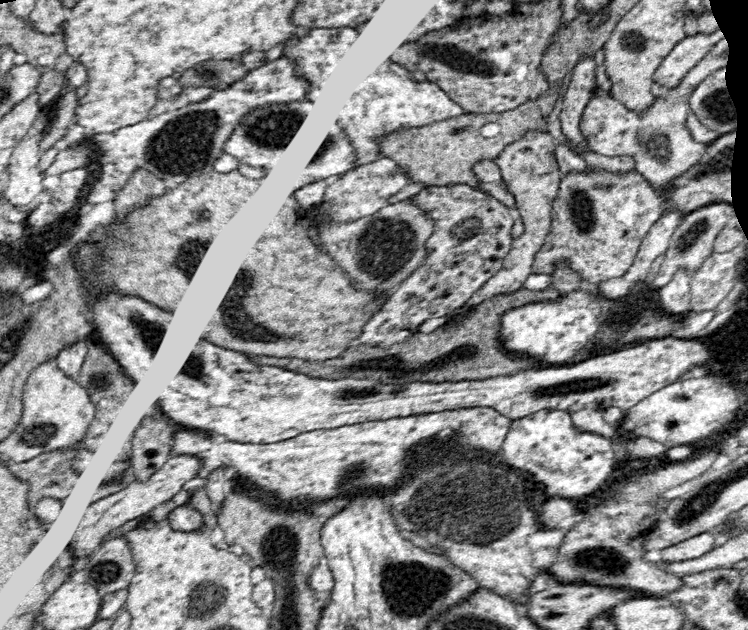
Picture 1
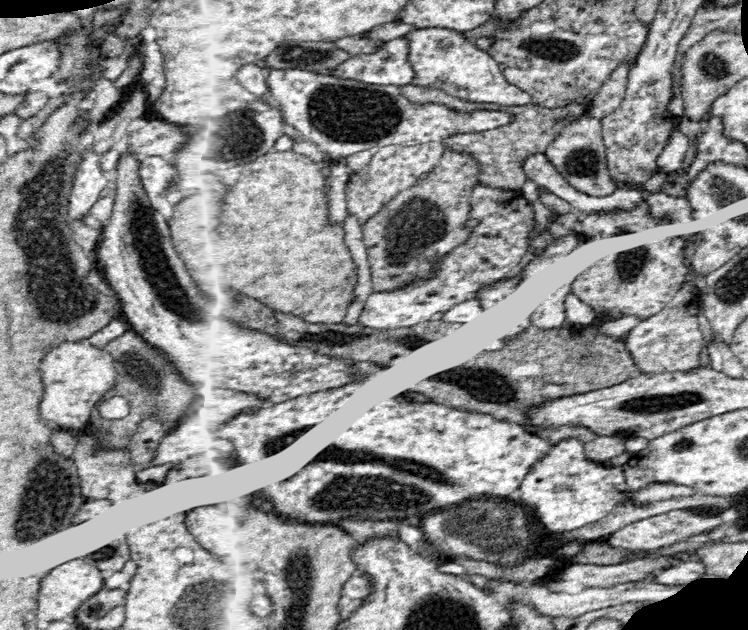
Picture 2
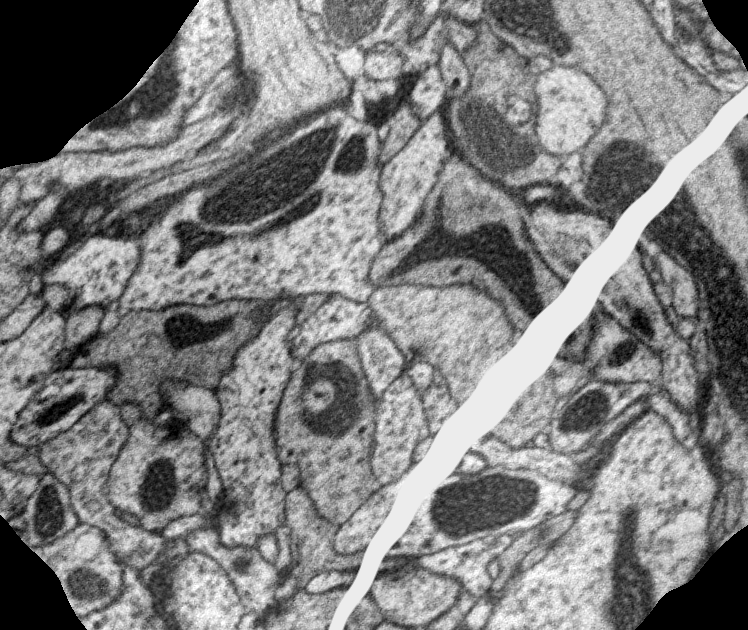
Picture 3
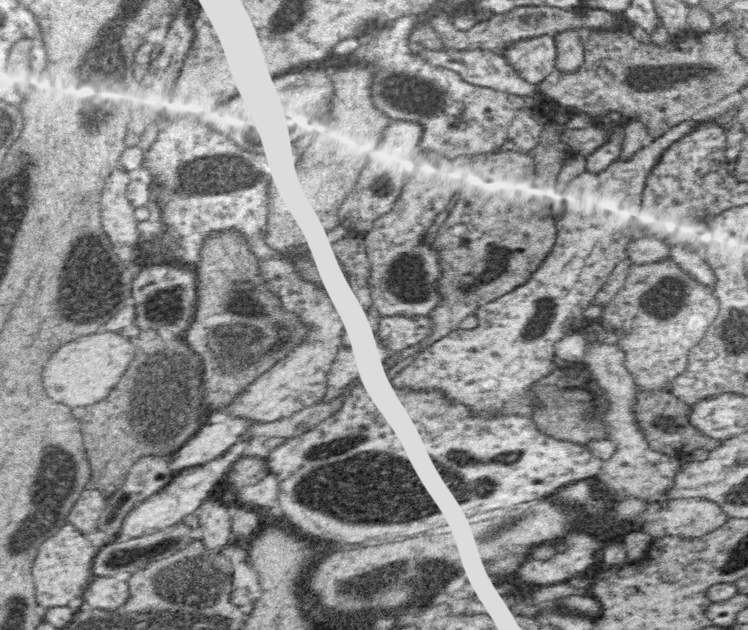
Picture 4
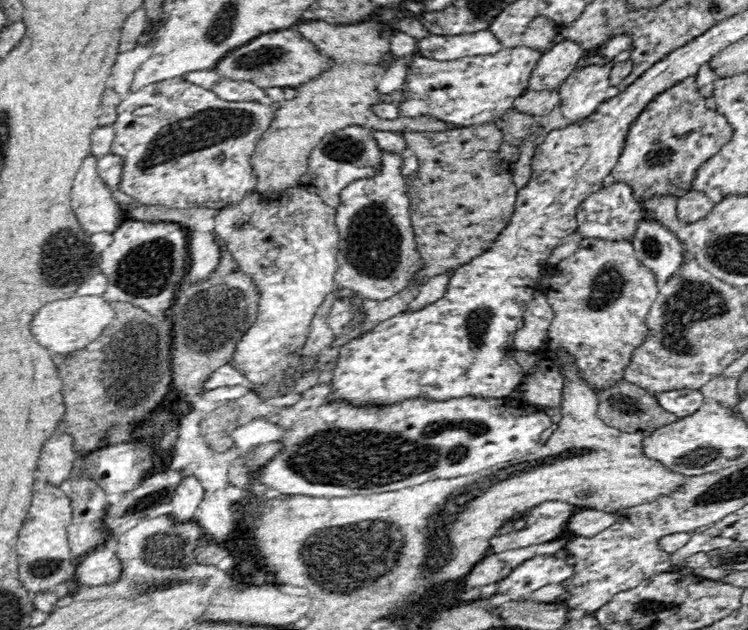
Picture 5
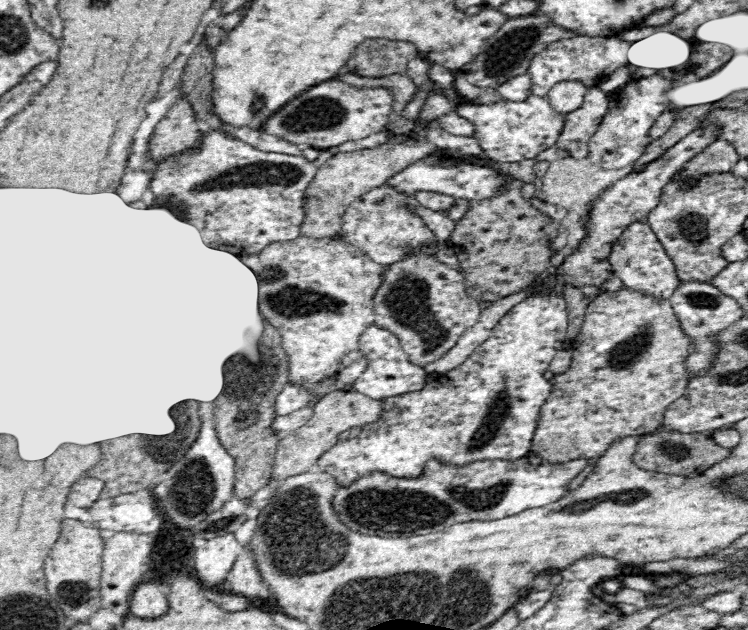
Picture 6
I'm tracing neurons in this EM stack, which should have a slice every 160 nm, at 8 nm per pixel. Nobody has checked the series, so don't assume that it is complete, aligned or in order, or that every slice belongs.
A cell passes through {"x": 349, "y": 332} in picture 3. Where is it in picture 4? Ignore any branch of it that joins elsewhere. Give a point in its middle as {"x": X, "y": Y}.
{"x": 394, "y": 333}

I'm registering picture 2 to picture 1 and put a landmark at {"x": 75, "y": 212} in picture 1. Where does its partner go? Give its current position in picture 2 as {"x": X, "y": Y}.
{"x": 130, "y": 207}

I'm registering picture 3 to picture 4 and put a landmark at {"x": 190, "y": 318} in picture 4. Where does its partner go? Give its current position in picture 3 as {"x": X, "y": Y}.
{"x": 514, "y": 200}

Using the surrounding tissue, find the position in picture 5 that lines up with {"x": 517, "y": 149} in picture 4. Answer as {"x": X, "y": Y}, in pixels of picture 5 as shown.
{"x": 483, "y": 117}

